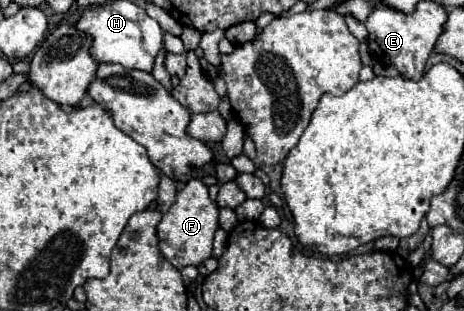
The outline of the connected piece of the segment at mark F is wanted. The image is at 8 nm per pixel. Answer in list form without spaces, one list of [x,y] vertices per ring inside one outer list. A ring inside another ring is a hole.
[[[190,179],[182,191],[178,191],[176,201],[164,213],[162,221],[158,223],[158,239],[160,239],[160,253],[176,267],[198,267],[204,259],[212,255],[212,239],[214,231],[218,229],[218,205],[210,201],[208,187],[200,179]]]

